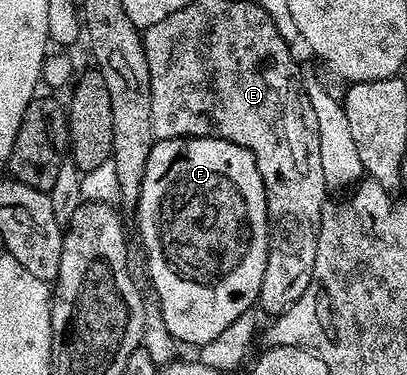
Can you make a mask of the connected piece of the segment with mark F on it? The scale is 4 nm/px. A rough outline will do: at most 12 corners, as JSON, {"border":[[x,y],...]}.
{"border":[[215,136],[157,140],[135,203],[167,330],[257,304],[267,198]]}

